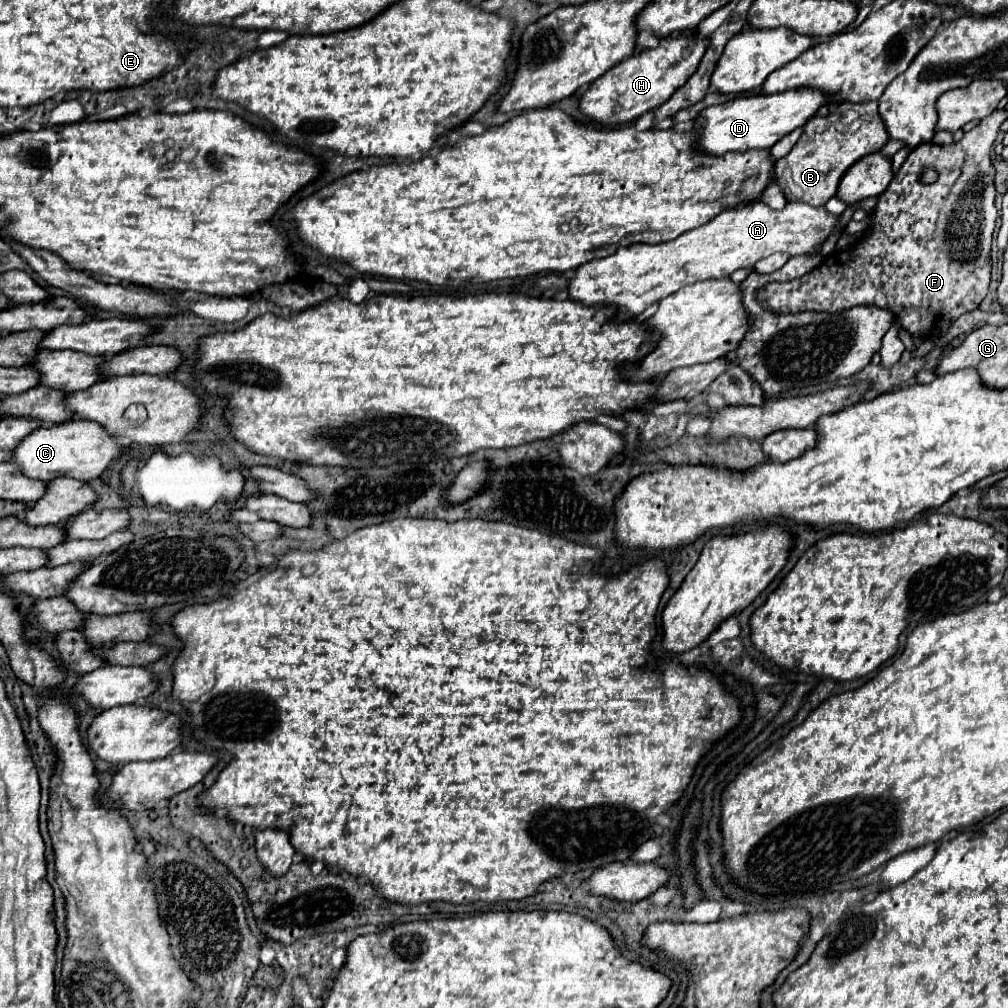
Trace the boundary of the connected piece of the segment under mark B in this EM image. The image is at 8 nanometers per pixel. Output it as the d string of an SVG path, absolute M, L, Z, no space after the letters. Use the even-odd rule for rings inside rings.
M877 101L832 104L826 117L809 119L803 135L799 137L799 141L795 143L791 153L787 157L781 157L775 161L777 183L789 203L799 201L799 203L807 203L811 207L823 207L835 195L841 175L863 155L877 153L887 141L889 141L889 135L877 113ZM850 109L859 114L863 123L854 133L841 133L836 129L836 122L843 113Z

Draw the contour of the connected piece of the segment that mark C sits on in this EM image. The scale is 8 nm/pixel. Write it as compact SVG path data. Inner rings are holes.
M71 419L65 423L55 423L51 427L39 427L19 441L11 453L13 465L21 469L25 477L49 481L55 477L71 477L79 481L89 481L99 477L111 459L119 457L119 445L105 433L101 425L85 419Z

